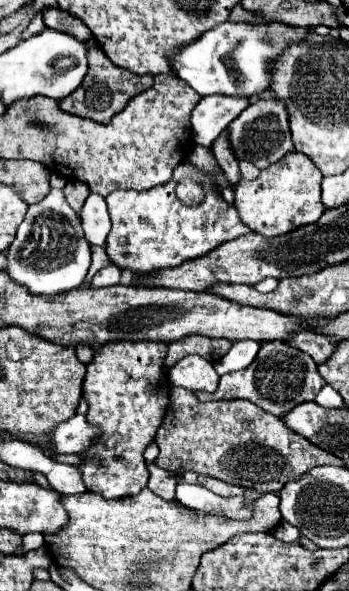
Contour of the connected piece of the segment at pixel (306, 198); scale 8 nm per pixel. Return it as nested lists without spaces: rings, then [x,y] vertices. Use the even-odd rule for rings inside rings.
[[[292,151],[272,167],[264,169],[256,181],[242,179],[234,189],[234,205],[240,213],[240,219],[254,233],[260,233],[262,237],[284,235],[320,219],[324,213],[324,205],[320,201],[320,183],[320,169],[308,161],[306,155]]]

